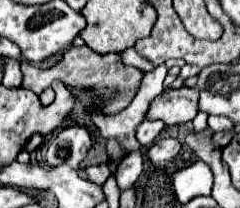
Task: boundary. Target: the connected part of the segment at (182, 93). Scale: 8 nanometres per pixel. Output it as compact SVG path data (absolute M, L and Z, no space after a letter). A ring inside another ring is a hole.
M164 89L160 97L150 103L146 119L162 119L166 125L180 125L196 117L196 89Z

